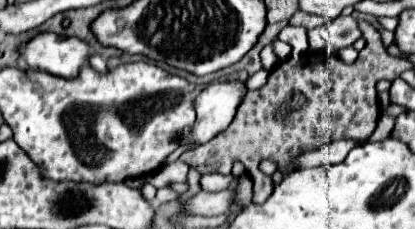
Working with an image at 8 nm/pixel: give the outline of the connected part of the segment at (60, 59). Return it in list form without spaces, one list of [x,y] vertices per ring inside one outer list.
[[[42,32],[30,42],[18,46],[20,58],[30,68],[46,70],[62,78],[74,78],[82,64],[88,62],[90,48],[78,38],[58,36],[54,32]]]

